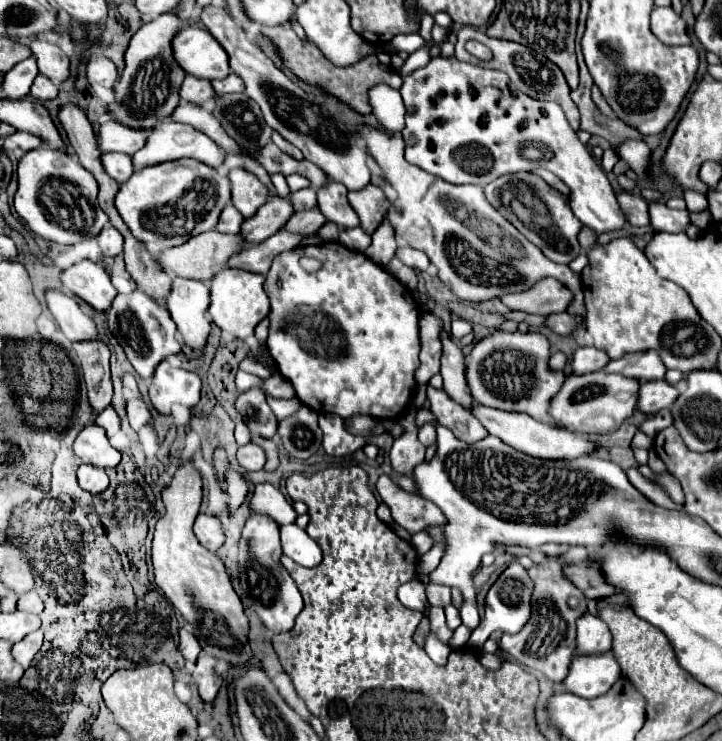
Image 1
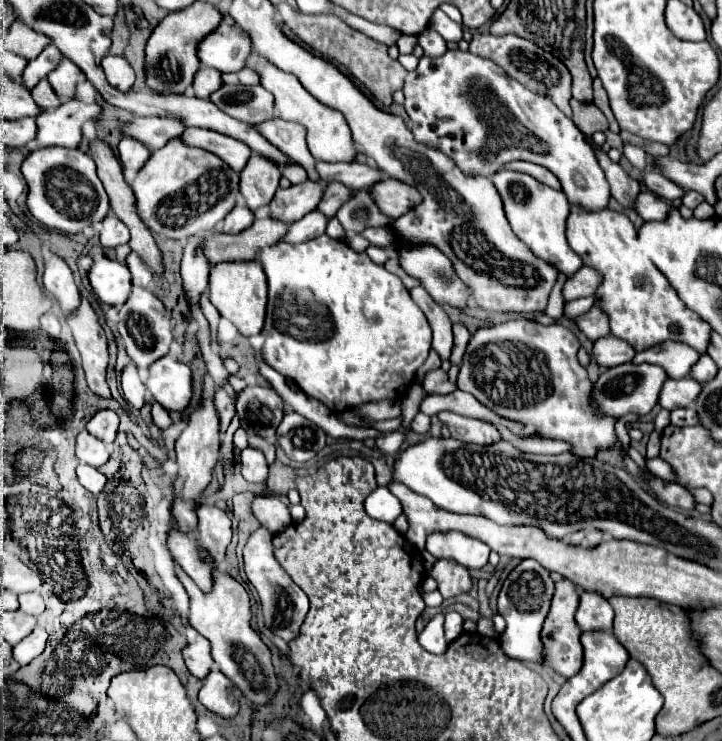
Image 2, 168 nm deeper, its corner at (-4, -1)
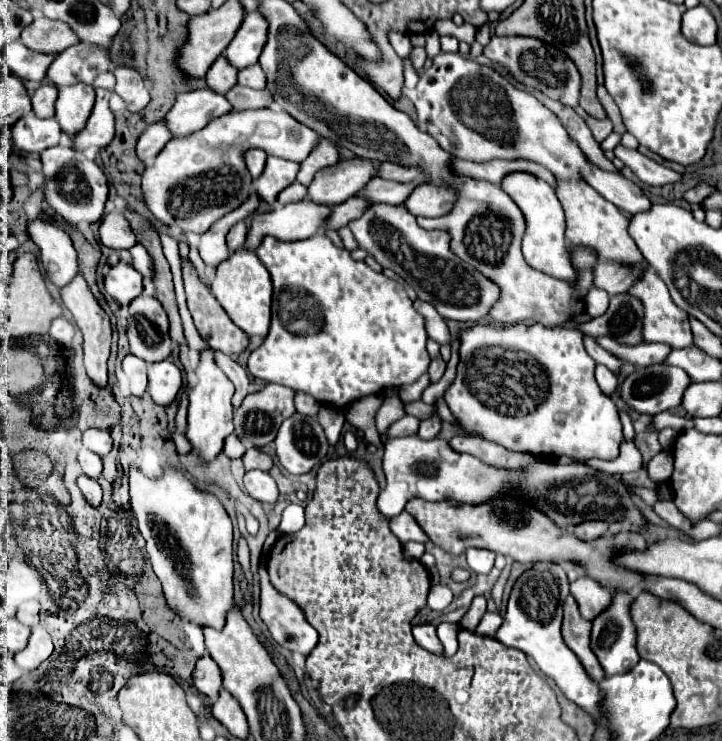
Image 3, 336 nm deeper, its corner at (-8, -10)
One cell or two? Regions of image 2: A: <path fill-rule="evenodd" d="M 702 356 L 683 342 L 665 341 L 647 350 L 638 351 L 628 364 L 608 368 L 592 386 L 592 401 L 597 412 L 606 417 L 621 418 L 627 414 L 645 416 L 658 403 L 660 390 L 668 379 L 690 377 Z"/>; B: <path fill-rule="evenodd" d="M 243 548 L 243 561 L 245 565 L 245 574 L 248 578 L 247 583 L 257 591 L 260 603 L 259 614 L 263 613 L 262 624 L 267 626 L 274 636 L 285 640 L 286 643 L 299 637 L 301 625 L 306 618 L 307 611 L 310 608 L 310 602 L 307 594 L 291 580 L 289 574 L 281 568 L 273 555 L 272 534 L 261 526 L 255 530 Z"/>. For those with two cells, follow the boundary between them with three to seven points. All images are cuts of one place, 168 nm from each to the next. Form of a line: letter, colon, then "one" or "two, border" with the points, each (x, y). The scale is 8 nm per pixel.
A: two, border (631, 362), (648, 362), (660, 365), (665, 370), (668, 378)
B: one

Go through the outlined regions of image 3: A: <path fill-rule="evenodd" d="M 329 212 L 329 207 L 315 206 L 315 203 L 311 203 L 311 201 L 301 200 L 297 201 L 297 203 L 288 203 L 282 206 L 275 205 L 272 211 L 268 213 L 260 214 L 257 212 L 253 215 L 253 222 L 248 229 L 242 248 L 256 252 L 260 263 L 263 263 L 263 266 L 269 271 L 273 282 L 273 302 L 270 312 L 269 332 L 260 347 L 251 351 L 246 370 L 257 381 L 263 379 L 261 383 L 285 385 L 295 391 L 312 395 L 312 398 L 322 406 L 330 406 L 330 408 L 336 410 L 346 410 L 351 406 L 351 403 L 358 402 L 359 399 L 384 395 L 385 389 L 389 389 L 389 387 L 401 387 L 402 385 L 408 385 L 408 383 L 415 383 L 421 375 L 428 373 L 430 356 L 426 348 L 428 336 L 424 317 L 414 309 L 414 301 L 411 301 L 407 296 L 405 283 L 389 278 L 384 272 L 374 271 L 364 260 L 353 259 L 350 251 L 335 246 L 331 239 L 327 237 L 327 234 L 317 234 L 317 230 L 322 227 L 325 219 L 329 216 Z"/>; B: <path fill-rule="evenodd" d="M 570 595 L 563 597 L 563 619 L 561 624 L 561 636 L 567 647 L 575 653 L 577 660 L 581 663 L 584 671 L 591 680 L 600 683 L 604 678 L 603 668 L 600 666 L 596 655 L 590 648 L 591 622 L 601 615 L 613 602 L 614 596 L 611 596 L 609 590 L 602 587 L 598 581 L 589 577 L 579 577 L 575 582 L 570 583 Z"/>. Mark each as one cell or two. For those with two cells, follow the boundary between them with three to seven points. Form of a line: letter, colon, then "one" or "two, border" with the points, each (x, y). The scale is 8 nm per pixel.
A: two, border (316, 234), (294, 241), (283, 241), (267, 235), (260, 242), (256, 251)
B: two, border (570, 593), (578, 606), (580, 615), (590, 622)

